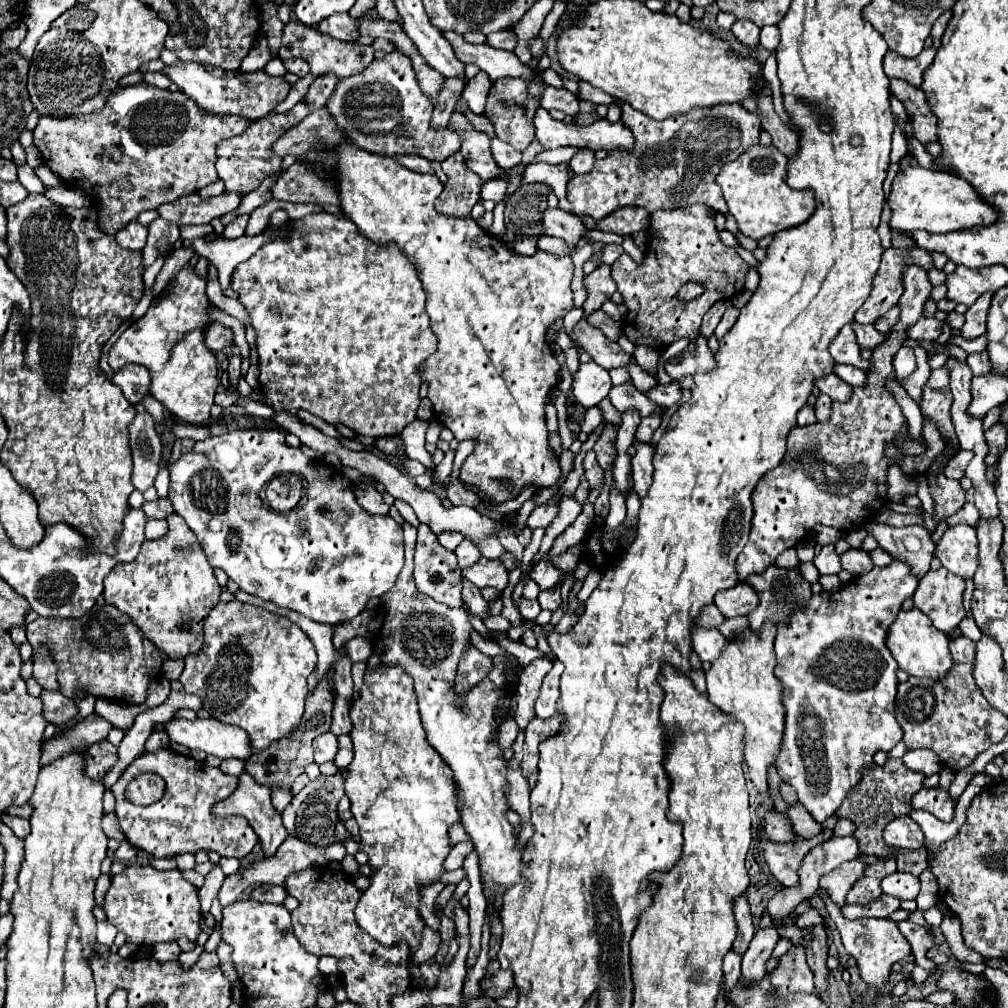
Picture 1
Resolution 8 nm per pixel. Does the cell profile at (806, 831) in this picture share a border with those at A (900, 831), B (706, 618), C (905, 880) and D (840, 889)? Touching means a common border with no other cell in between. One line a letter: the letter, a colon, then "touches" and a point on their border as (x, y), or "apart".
A: apart
B: apart
C: apart
D: apart

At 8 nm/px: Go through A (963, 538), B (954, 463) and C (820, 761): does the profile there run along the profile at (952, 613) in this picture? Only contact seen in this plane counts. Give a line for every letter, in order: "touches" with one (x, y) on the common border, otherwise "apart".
A: touches (953, 573)
B: apart
C: touches (916, 587)

